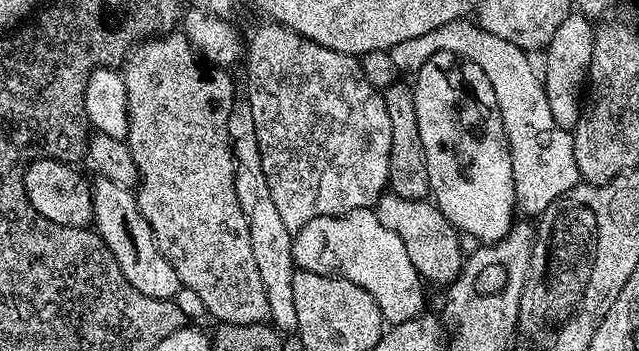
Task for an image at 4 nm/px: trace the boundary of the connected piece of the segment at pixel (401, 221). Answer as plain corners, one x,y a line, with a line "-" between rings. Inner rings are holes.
386,192
376,201
374,209
378,220
382,220
382,225
390,228
390,232
394,232
402,240
406,256
410,256
410,264
414,264
421,278
429,283
451,284
460,275
466,257
466,250
460,247
461,235
456,227
446,220
446,216
442,216
435,202
402,200
402,196

